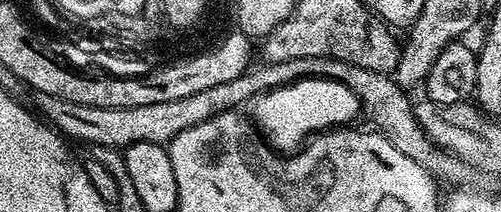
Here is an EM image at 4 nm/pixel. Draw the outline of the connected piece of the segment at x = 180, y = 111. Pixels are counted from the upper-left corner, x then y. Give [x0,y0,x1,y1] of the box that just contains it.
[35,58,484,188]

